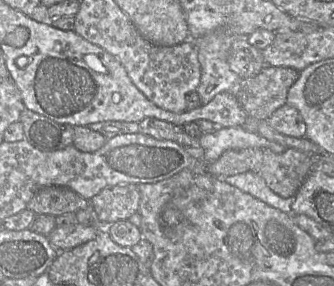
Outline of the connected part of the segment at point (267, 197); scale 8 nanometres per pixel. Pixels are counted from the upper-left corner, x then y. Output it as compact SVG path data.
M245 172L221 178L226 183L237 187L241 191L252 195L253 197L263 201L267 205L274 207L292 217L292 203L294 197L281 197L273 192L266 184L264 179L256 173Z

